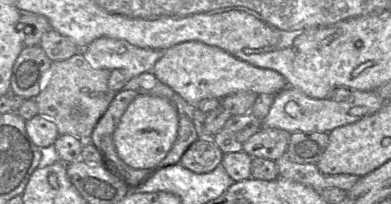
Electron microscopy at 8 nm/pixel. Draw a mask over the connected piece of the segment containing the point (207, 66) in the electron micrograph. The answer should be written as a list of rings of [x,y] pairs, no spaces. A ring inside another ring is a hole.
[[[186,41],[164,50],[151,72],[191,104],[205,98],[222,99],[236,92],[276,95],[287,87],[286,79],[277,71],[251,65],[219,47],[200,41]]]

